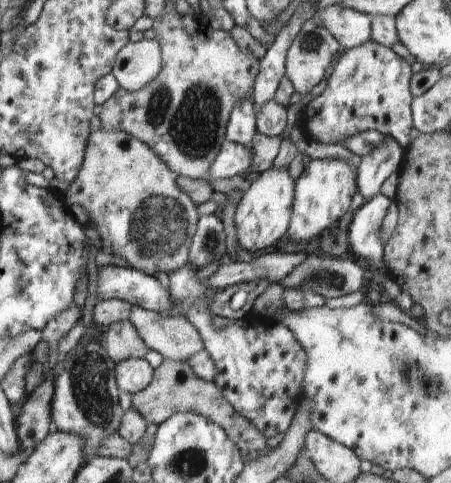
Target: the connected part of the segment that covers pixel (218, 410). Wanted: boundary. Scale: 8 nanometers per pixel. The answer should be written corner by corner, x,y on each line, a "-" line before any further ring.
163,359
162,364
153,370
152,380
149,385
132,395
131,408
137,410
148,424
161,425
174,413
189,412
205,416
209,421
215,422
228,438
238,447
244,463
262,457
271,448
266,446
265,436
226,400
219,386
212,381
205,381
193,373
188,361
171,361

